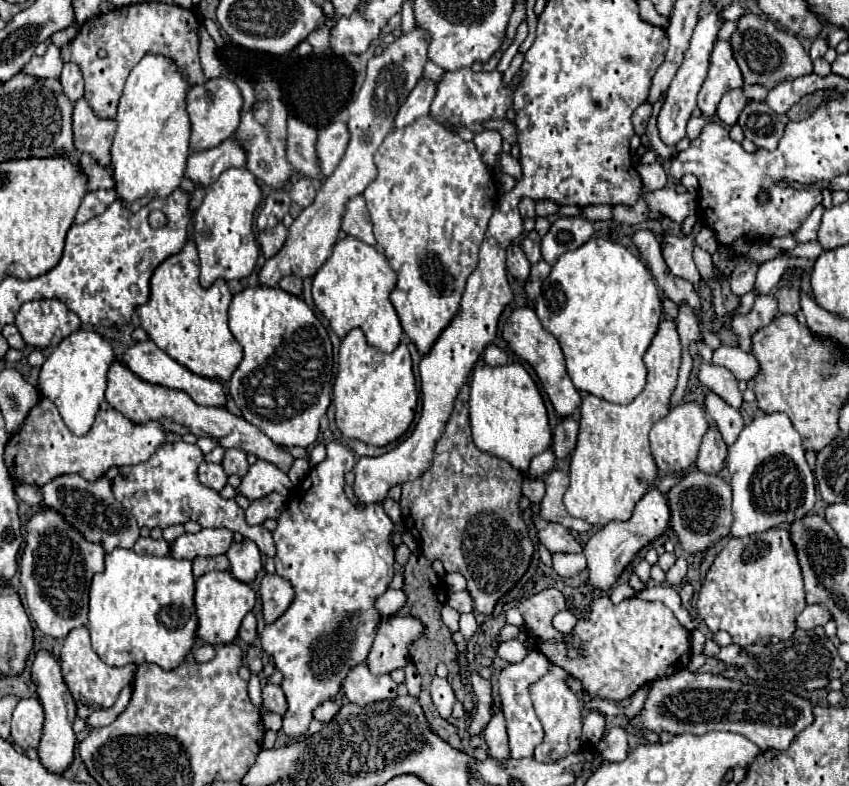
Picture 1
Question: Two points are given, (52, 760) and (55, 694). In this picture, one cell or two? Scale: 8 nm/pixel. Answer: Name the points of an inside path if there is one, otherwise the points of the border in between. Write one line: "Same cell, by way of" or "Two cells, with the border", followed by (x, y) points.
Same cell, by way of (62, 737)

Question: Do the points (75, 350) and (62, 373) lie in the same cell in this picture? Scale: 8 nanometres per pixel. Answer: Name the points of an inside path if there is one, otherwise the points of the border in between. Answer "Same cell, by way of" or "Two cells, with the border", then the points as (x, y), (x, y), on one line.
Same cell, by way of (72, 369)

